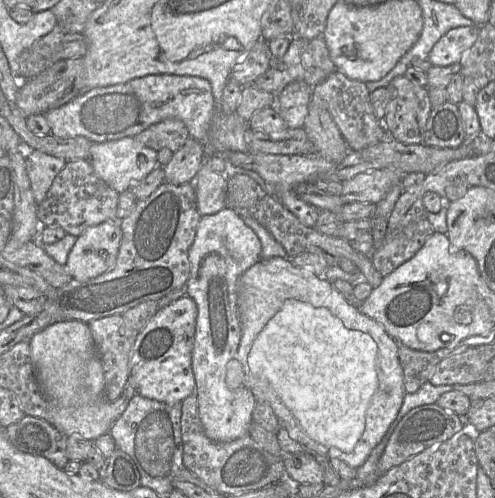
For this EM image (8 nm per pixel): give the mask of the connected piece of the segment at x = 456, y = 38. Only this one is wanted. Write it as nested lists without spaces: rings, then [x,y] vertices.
[[[479,26],[458,27],[449,30],[434,45],[429,53],[433,66],[449,66],[460,63],[467,51],[475,43]]]

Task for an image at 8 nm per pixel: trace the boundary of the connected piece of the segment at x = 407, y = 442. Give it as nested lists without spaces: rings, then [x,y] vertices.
[[[438,404],[422,405],[411,409],[397,424],[378,463],[378,471],[384,474],[434,444],[440,444],[465,430],[464,418]]]

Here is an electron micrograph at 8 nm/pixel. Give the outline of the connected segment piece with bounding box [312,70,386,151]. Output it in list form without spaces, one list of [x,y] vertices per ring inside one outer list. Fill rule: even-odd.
[[[338,70],[312,89],[312,105],[326,109],[339,128],[350,151],[359,151],[381,142],[386,135],[382,119],[378,119],[364,82],[353,80]]]

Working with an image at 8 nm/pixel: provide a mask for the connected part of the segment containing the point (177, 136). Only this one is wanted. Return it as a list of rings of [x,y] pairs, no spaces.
[[[168,118],[149,126],[135,139],[155,151],[168,148],[173,153],[179,150],[190,137],[185,123],[176,118]]]

